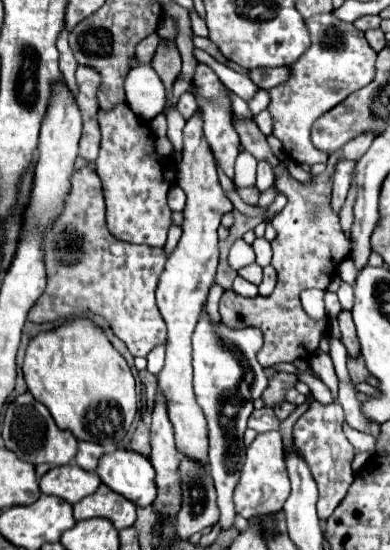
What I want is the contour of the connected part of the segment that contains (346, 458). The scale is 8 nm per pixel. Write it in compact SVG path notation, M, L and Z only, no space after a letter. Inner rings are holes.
M312 401L312 407L296 421L294 425L294 445L298 453L306 459L316 483L318 483L318 517L320 521L326 521L332 511L338 507L342 497L346 495L346 489L354 481L354 471L350 467L354 459L354 447L346 439L342 431L344 423L344 411L342 405L322 405L318 401Z

